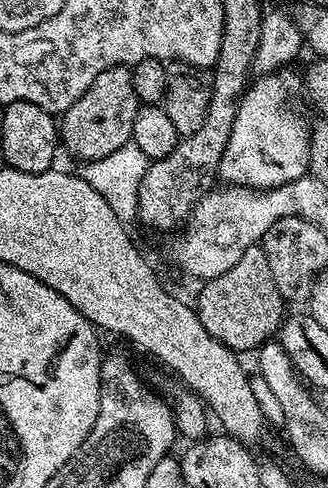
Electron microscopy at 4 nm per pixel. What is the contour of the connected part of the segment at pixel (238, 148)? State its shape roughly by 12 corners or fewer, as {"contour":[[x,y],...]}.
{"contour":[[284,73],[240,97],[219,178],[286,185],[310,167],[310,124]]}

